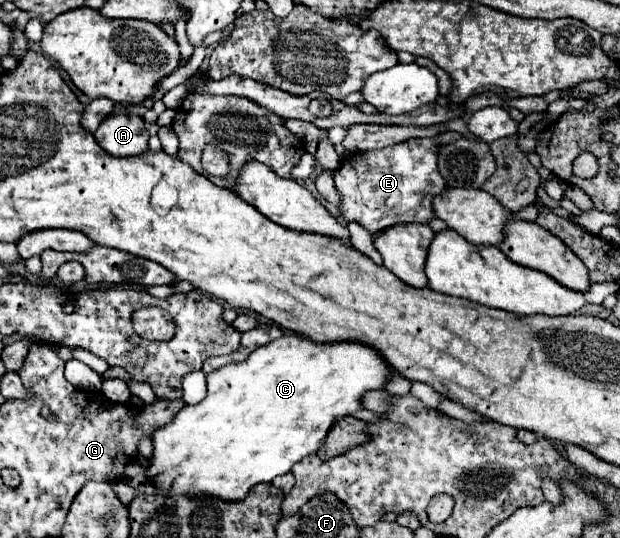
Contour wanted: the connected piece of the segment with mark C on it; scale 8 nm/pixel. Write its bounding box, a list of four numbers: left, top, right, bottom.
[145,334,391,500]

